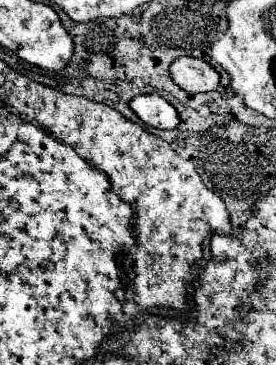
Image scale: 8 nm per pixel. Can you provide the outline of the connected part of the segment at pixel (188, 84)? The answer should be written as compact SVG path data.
M178 57L170 65L170 73L174 83L188 93L208 93L220 83L220 75L210 63L194 57Z

